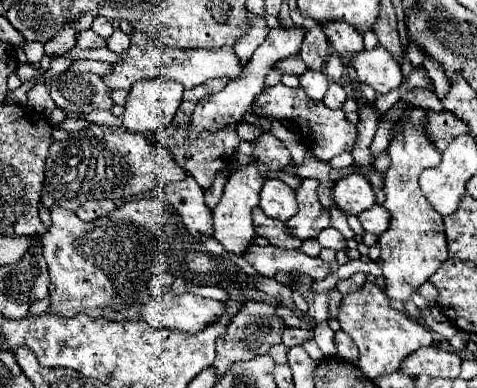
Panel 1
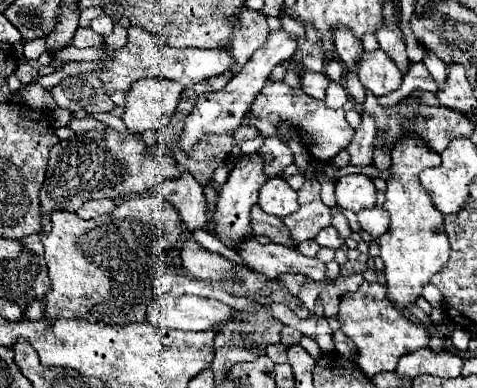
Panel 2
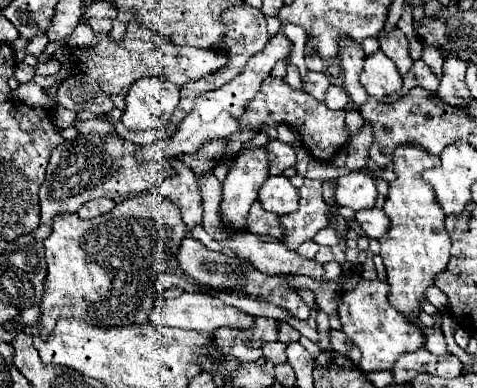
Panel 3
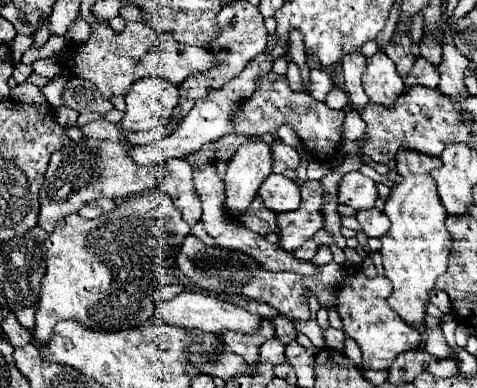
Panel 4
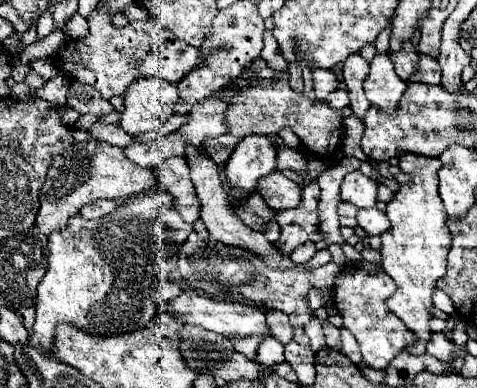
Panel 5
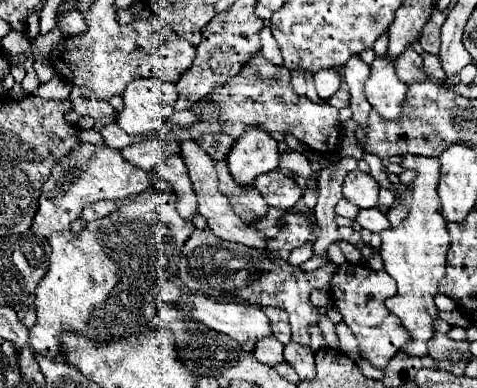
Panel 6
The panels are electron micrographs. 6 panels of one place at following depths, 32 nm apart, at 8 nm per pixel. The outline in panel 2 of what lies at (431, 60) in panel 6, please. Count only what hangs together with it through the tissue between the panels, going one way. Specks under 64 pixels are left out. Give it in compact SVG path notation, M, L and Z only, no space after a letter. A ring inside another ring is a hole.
M412 64L410 70L404 74L404 80L402 80L402 86L396 90L396 92L390 92L388 96L382 96L378 98L378 104L380 106L394 106L398 104L400 100L404 100L410 92L414 90L428 90L428 92L436 92L436 84L432 80L432 76L428 74L428 70L424 68L424 64Z

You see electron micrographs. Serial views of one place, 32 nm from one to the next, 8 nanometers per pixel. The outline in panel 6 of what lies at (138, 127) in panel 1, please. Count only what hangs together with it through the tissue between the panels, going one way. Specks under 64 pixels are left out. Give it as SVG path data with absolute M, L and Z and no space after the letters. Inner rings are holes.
M136 78L124 90L124 110L118 114L118 126L128 134L148 134L164 126L164 122L174 112L174 104L178 100L178 92L172 82L164 82L160 78Z

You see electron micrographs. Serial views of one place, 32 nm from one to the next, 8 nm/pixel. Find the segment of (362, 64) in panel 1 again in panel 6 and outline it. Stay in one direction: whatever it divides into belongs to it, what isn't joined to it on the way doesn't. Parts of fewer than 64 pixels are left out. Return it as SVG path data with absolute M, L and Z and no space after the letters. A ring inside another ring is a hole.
M386 56L374 58L372 72L364 88L366 88L368 102L384 118L394 120L396 116L400 116L400 108L406 96L406 84L398 80L394 72L394 64L390 64Z

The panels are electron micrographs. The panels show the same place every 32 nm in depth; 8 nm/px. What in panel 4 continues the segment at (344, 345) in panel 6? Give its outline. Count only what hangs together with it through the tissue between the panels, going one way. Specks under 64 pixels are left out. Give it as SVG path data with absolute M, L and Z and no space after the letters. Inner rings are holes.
M346 336L346 352L344 352L356 366L360 366L360 360L362 360L362 352L360 352L360 348L358 348L358 344L350 338L350 336Z

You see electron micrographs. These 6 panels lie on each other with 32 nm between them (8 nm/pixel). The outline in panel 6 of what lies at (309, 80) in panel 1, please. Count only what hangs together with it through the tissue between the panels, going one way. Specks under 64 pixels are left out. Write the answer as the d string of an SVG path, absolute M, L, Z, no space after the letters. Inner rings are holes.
M322 70L322 72L316 72L314 84L316 84L318 98L328 100L328 96L332 96L340 88L342 80L340 80L340 74L336 70Z

